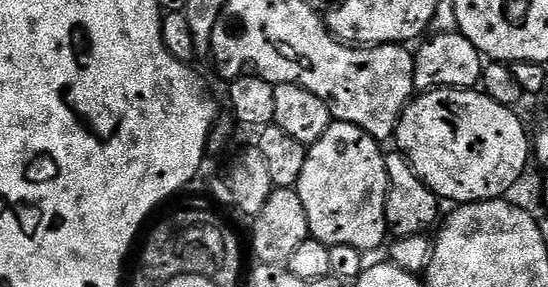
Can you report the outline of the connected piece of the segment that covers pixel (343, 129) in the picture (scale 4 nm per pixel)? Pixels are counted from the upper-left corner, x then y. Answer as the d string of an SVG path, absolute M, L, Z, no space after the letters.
M331 121L328 132L307 149L304 172L300 172L296 189L308 216L311 238L329 247L348 244L348 248L363 252L387 241L386 197L390 181L386 154L380 143L356 124Z

